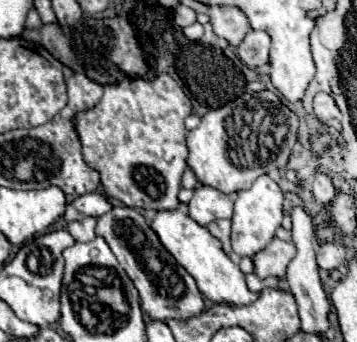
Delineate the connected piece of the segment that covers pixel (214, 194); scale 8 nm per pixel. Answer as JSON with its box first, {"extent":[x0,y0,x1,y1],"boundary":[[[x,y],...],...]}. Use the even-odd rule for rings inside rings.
{"extent":[190,186,232,226],"boundary":[[[198,186],[190,200],[190,218],[200,226],[208,226],[220,218],[232,218],[232,200],[216,188]]]}

